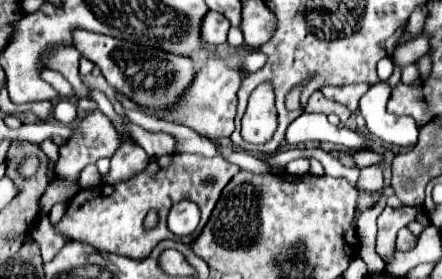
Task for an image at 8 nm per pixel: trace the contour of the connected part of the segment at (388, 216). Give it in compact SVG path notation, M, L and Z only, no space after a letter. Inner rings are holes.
M402 205L398 209L386 207L382 215L377 218L376 252L386 263L386 259L392 256L395 249L396 233L406 227L410 221L414 221L420 213L424 213L424 207L408 207Z

